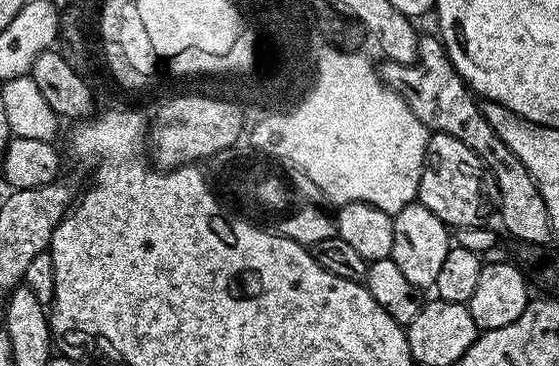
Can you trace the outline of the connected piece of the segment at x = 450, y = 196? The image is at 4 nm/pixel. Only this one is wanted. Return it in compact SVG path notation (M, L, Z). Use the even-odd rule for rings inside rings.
M432 132L428 137L428 155L416 195L426 210L453 229L483 224L498 208L496 180L491 172L485 169L474 150L458 142L458 138L441 132Z

